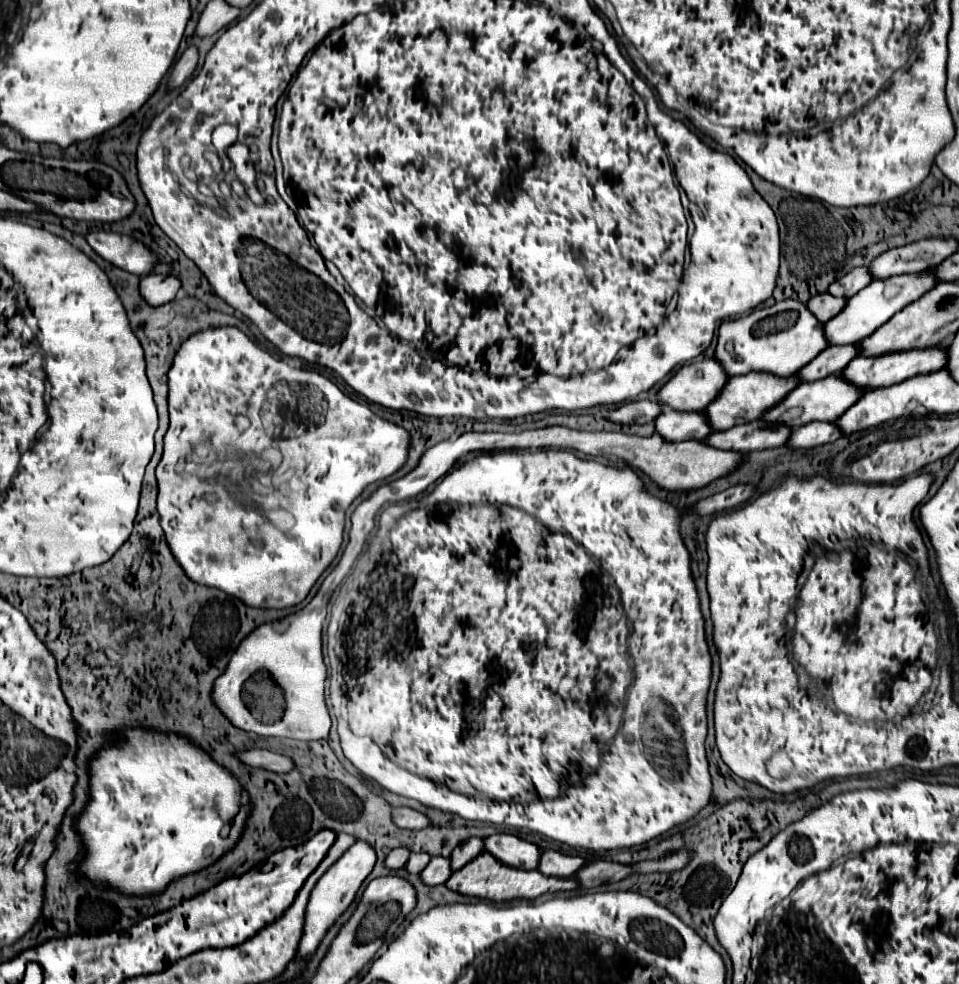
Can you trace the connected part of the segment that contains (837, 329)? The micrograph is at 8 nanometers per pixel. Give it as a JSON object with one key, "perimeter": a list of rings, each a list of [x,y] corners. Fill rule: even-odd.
{"perimeter":[[[927,271],[875,279],[871,285],[867,285],[847,301],[843,313],[835,315],[831,321],[825,323],[825,337],[829,339],[831,345],[849,345],[849,343],[861,341],[863,337],[867,337],[867,333],[875,333],[875,329],[879,329],[883,321],[889,321],[895,313],[899,313],[903,305],[909,305],[911,301],[915,301],[915,297],[923,297],[923,293],[927,293],[927,289],[933,289],[937,283],[939,281],[935,281],[935,277],[931,277],[931,273]]]}

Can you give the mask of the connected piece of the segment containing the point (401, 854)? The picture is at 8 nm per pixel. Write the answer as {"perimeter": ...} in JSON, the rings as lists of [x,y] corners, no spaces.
{"perimeter":[[[397,847],[397,849],[393,849],[393,851],[387,855],[385,865],[387,865],[389,869],[399,869],[399,867],[403,867],[403,865],[407,863],[407,857],[411,857],[411,851],[409,851],[409,849],[403,849],[403,847]]]}

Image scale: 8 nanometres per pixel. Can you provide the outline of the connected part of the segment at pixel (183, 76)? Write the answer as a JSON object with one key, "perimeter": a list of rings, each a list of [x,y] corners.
{"perimeter":[[[193,45],[187,47],[185,53],[181,55],[181,59],[173,67],[173,73],[171,73],[171,79],[169,79],[169,87],[181,87],[189,79],[189,75],[195,71],[197,61],[199,61],[197,47],[193,47]]]}

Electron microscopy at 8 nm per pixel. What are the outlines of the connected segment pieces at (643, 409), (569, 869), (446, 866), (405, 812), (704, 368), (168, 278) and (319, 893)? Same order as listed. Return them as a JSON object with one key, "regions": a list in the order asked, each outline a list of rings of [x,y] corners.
{"regions":[[[[631,401],[621,405],[619,409],[609,413],[609,419],[613,423],[653,423],[653,417],[659,417],[659,411],[663,411],[663,405],[659,401]]],[[[545,851],[539,863],[539,871],[547,877],[573,877],[581,867],[589,865],[587,859],[577,855],[565,855],[559,851]]],[[[433,857],[427,869],[421,871],[421,879],[427,885],[439,885],[445,883],[451,875],[451,859],[449,857]]],[[[395,807],[393,809],[393,821],[395,825],[403,829],[425,829],[431,825],[431,819],[411,807]]],[[[715,359],[693,361],[683,365],[669,379],[657,399],[679,411],[703,409],[703,405],[715,401],[715,393],[723,389],[723,381],[727,381],[727,373],[723,373],[723,365]]],[[[149,275],[141,279],[141,295],[149,305],[165,305],[175,299],[181,281],[173,275]]],[[[355,841],[355,845],[351,845],[343,853],[343,857],[337,863],[333,863],[329,867],[329,871],[317,881],[317,885],[311,891],[311,897],[309,897],[309,905],[307,905],[307,913],[305,913],[305,931],[303,931],[303,939],[299,943],[299,949],[297,949],[295,957],[307,957],[307,955],[311,955],[319,947],[319,943],[323,941],[323,937],[327,935],[331,925],[355,901],[355,895],[357,895],[361,883],[373,871],[375,863],[377,863],[375,849],[371,849],[371,845],[367,845],[367,841]]]]}

